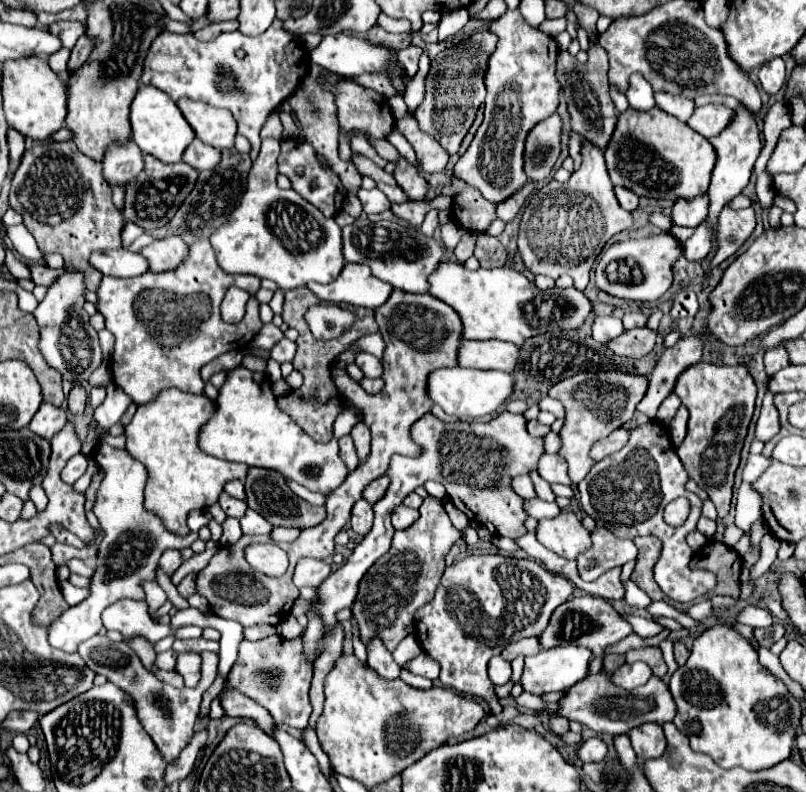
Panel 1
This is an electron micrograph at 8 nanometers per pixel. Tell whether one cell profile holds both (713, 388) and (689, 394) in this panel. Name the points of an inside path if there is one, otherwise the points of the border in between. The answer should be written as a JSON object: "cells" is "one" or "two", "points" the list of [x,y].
{"cells":"one","points":[[701,392]]}

